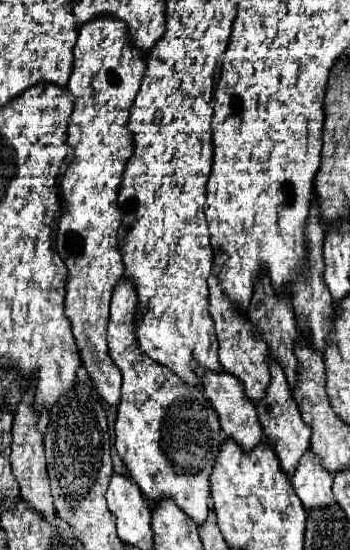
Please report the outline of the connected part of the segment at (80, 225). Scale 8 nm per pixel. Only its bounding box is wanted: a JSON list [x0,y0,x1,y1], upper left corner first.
[55,17,145,407]

